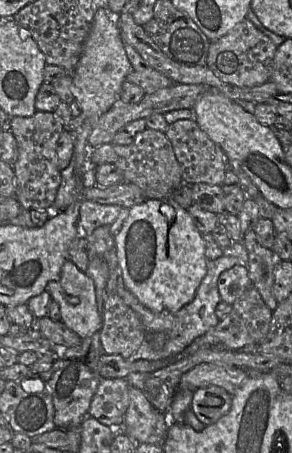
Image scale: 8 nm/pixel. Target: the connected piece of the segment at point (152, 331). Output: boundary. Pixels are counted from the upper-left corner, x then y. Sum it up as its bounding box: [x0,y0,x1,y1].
[117,254,242,362]

